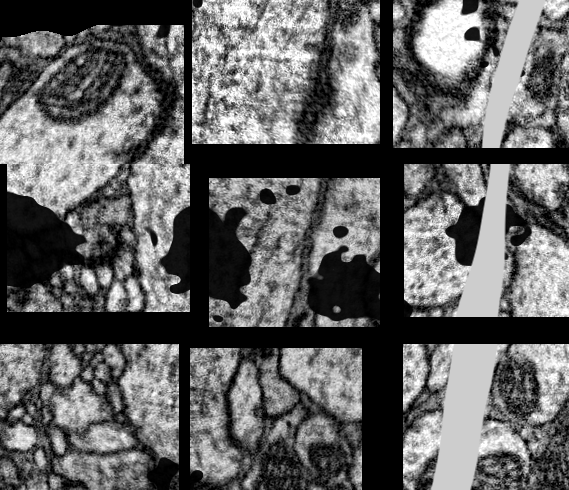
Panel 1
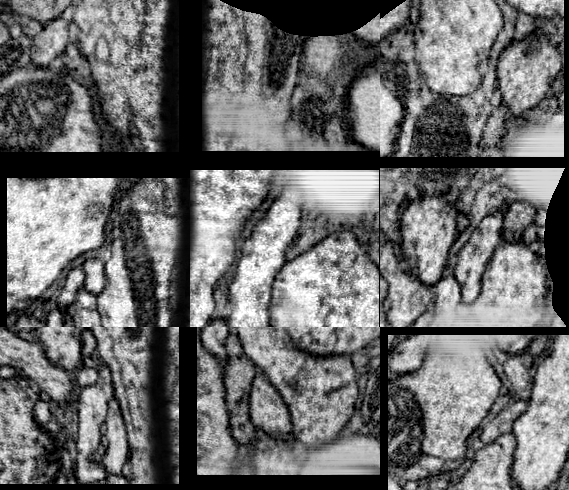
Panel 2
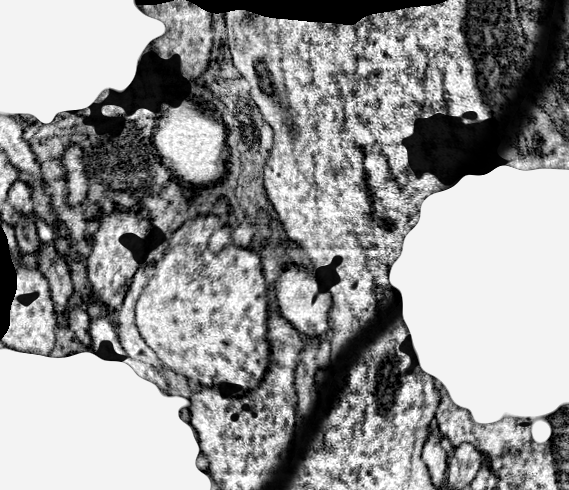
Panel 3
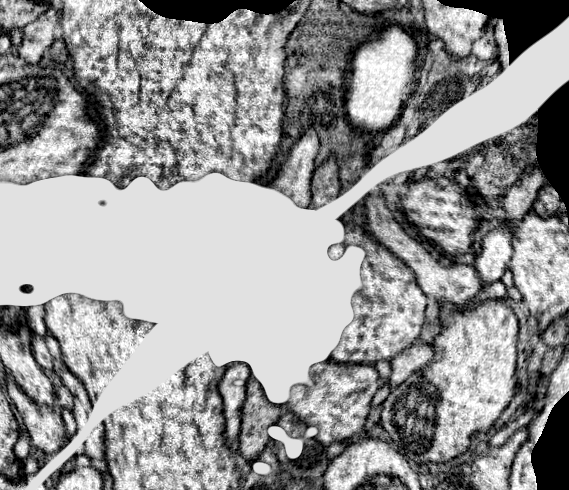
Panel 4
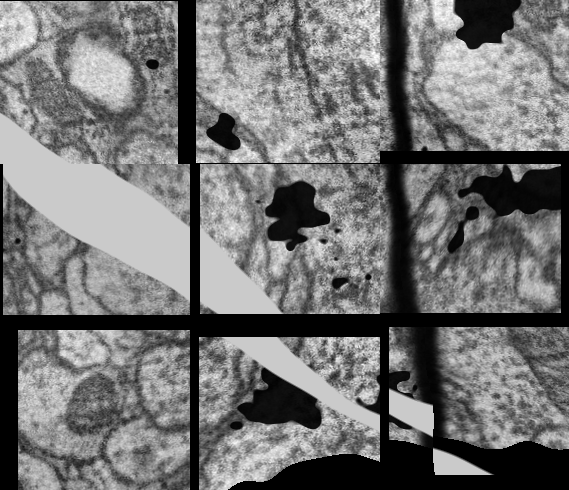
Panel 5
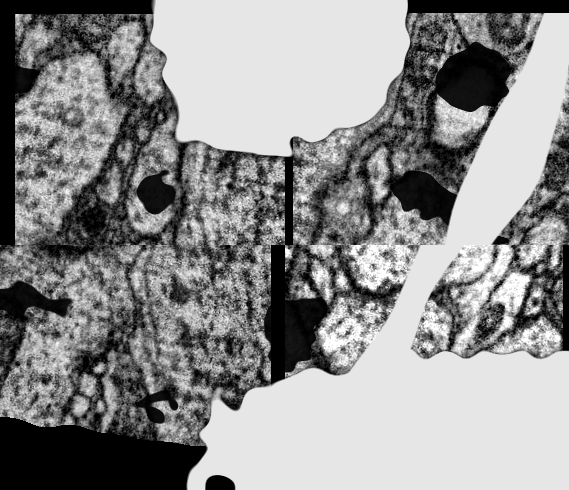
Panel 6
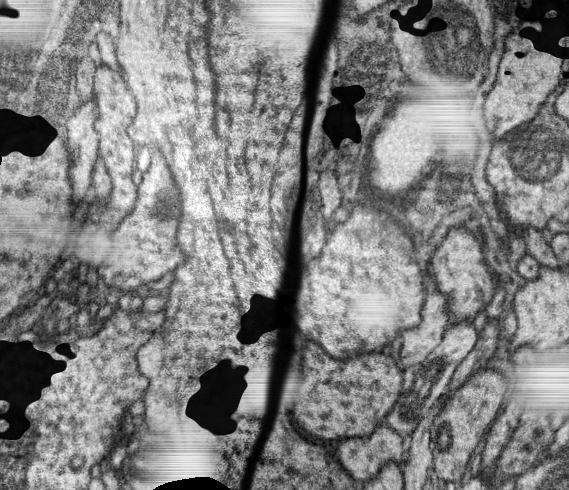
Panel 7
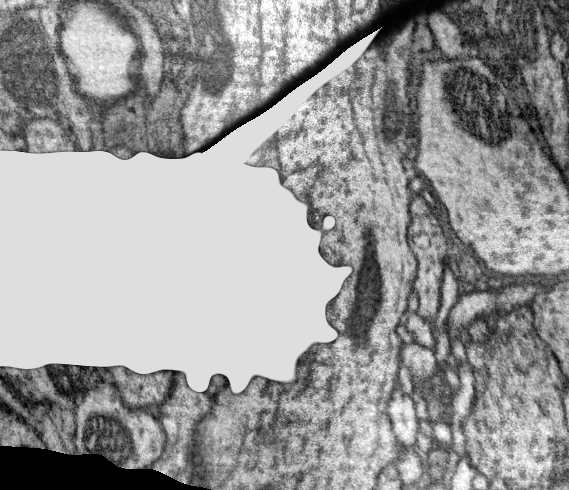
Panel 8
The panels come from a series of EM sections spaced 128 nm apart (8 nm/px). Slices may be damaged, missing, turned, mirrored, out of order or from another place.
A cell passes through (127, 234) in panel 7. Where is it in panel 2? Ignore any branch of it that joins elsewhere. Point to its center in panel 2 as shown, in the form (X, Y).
(60, 330)

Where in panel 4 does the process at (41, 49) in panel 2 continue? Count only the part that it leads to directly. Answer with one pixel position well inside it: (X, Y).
(39, 37)

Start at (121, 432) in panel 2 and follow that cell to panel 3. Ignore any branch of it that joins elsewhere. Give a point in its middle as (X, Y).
(435, 459)

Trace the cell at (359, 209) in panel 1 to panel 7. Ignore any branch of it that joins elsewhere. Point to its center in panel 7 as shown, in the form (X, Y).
(344, 398)

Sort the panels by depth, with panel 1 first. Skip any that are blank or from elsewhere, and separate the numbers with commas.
1, 4, 2, 8, 3, 5, 6, 7

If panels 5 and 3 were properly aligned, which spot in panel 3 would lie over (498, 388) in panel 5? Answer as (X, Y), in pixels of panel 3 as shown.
(512, 479)

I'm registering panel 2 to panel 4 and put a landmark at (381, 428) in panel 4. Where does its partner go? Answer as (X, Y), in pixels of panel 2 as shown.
(364, 417)

